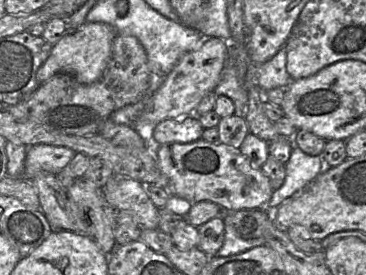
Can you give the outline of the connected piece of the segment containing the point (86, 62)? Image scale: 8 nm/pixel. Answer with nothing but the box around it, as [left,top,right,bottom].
[36,22,117,84]

